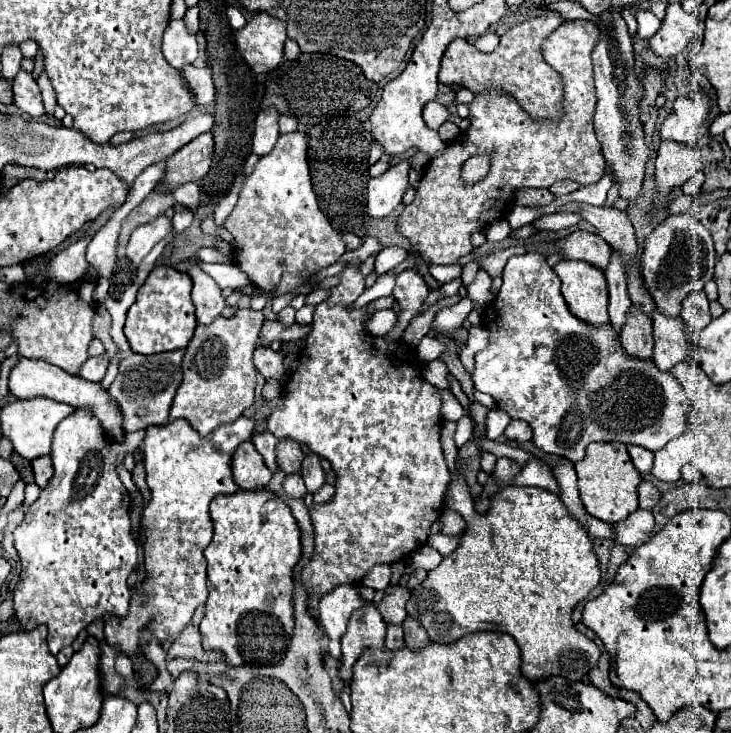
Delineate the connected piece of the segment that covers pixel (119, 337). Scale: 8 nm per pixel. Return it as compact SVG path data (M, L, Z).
M134 278L122 292L118 292L118 294L108 294L108 296L104 298L104 302L102 302L102 306L104 306L104 308L110 312L110 316L112 316L110 336L112 336L114 344L118 346L118 350L120 350L122 356L128 356L128 354L130 354L130 346L128 346L128 340L126 340L122 328L124 328L126 312L128 312L130 304L136 300L136 294L138 294L140 286L142 286L142 284Z

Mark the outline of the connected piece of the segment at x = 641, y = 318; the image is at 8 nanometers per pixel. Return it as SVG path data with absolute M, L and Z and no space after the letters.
M630 306L628 320L620 332L620 342L630 358L640 358L640 360L652 358L652 350L654 350L652 320L648 320L644 312L640 312L640 308Z

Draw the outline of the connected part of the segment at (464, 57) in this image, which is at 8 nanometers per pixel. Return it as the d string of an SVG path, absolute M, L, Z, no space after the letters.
M544 10L536 18L528 18L516 26L512 26L508 32L500 36L500 44L494 52L484 54L478 52L472 44L466 40L452 40L442 56L440 72L438 72L438 82L440 84L460 84L464 88L470 88L474 94L480 94L484 88L498 86L506 90L510 96L518 100L518 104L536 120L540 118L556 118L562 116L560 100L562 100L562 84L560 76L552 72L552 68L546 64L540 44L544 36L554 32L564 18L558 12Z

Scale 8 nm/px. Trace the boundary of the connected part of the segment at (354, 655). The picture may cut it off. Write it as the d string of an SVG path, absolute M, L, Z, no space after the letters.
M372 604L356 610L350 616L348 630L342 636L342 658L338 666L338 674L346 684L350 684L352 680L354 662L362 656L366 648L384 650L384 636L386 636L386 622Z

